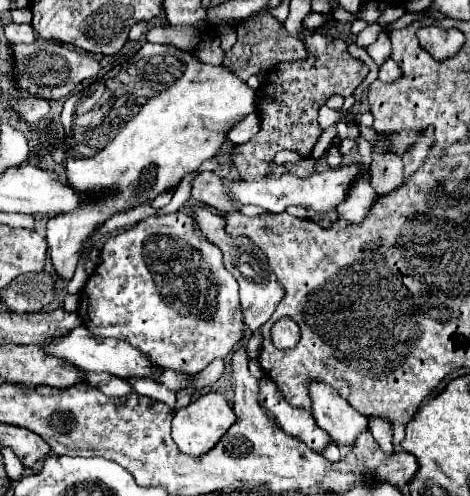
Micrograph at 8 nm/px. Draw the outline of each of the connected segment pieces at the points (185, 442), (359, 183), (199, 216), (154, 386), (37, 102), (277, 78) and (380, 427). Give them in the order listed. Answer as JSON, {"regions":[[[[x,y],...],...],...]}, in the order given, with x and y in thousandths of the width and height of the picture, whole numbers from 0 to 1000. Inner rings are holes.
{"regions":[[[[434,794],[370,835],[366,883],[383,903],[383,911],[400,919],[430,919],[434,911],[447,911],[464,895],[464,887],[485,871],[494,855],[498,855],[498,831],[485,806],[472,794]]],[[[770,274],[757,278],[762,286],[762,351],[740,383],[736,399],[719,411],[719,440],[732,440],[740,448],[770,448],[787,423],[787,415],[800,403],[800,387],[787,375],[787,331],[791,331],[791,290],[774,282]]],[[[413,415],[409,440],[430,460],[434,480],[443,480],[447,492],[460,492],[468,500],[468,508],[477,516],[477,536],[494,548],[494,556],[502,560],[502,569],[511,577],[511,613],[515,613],[519,653],[536,669],[545,669],[557,653],[566,653],[566,645],[587,625],[587,613],[596,613],[596,605],[604,601],[604,585],[596,581],[596,569],[587,565],[587,556],[579,556],[579,548],[570,540],[570,520],[523,476],[485,476],[477,440],[468,431],[447,427],[438,415]]],[[[274,762],[270,768],[294,794],[343,808],[370,825],[377,808],[374,792],[336,774],[323,762]]],[[[60,198],[60,202],[43,202],[34,210],[26,210],[30,226],[38,226],[38,234],[47,242],[55,242],[60,250],[77,250],[85,238],[94,238],[106,222],[102,202],[94,198]]],[[[638,52],[638,81],[655,97],[655,117],[634,125],[604,125],[587,129],[562,157],[562,169],[545,181],[545,226],[553,234],[553,266],[528,282],[523,290],[506,290],[494,298],[494,327],[506,339],[511,355],[519,363],[557,363],[562,355],[583,355],[596,347],[621,347],[651,343],[655,351],[668,343],[668,323],[660,319],[660,306],[685,270],[681,254],[672,250],[681,214],[694,210],[694,202],[711,190],[745,194],[762,169],[779,157],[783,133],[740,109],[740,89],[723,77],[702,77],[677,60],[655,60]],[[596,302],[621,302],[643,315],[643,327],[634,339],[609,339],[591,335],[583,327],[587,306]]],[[[787,841],[783,843],[783,863],[815,911],[819,915],[834,915],[838,911],[832,893],[836,869],[830,851],[819,843]]]]}

